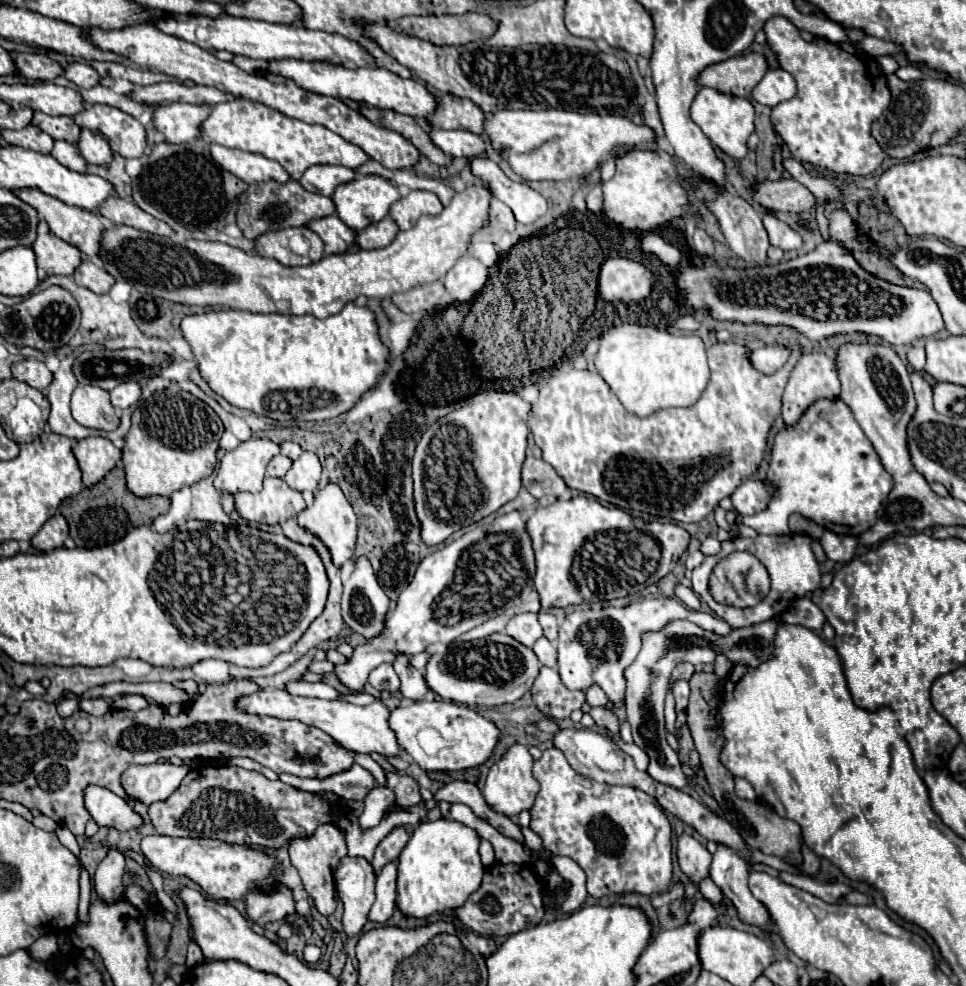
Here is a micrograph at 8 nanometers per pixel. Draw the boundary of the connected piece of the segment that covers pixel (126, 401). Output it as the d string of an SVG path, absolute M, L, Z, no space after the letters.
M121 382L115 390L111 390L111 402L117 408L129 408L133 406L141 396L141 384L139 382Z

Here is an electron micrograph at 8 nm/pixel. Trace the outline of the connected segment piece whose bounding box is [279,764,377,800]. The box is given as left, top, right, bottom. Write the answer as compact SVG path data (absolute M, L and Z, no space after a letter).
M359 764L351 766L345 772L339 772L335 776L329 776L325 780L319 778L297 778L291 774L281 774L279 776L281 782L291 784L293 788L305 790L305 792L319 792L319 790L331 790L341 798L347 800L363 800L369 790L373 790L377 786L373 774L365 768L361 768Z

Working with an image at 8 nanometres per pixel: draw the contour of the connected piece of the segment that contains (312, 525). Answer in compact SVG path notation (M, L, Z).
M329 482L327 486L319 488L315 492L315 500L311 506L307 506L301 514L299 514L299 526L315 532L331 550L333 556L333 564L335 566L343 566L347 560L351 560L351 556L355 554L355 538L357 538L357 518L355 512L351 508L351 504L347 502L347 498L343 496L341 488L333 482Z

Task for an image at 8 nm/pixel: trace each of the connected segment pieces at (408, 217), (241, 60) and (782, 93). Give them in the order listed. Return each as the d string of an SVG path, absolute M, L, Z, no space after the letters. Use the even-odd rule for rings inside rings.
M413 190L411 194L403 196L401 200L397 200L391 210L389 216L395 220L395 224L401 230L409 230L417 224L417 220L423 214L439 214L443 210L439 198L433 192L425 192L425 190Z
M235 56L233 64L239 66L241 70L249 72L249 74L257 74L257 72L265 72L267 70L267 62L265 60L253 60L247 56Z
M771 68L763 76L763 80L751 90L751 96L763 106L777 106L779 102L791 100L797 94L795 80L789 72L781 68Z

